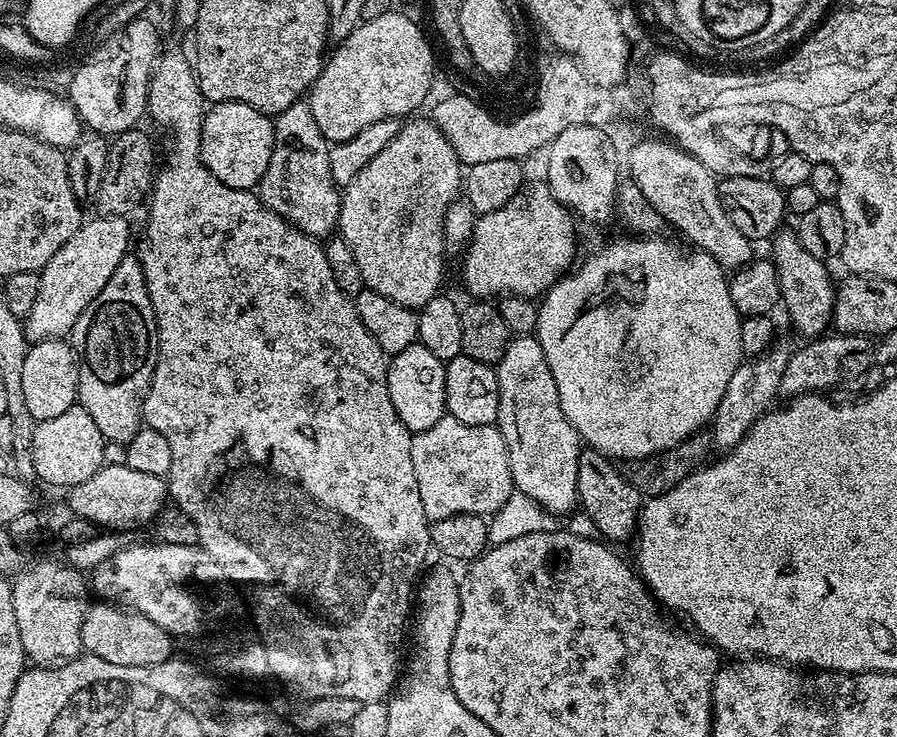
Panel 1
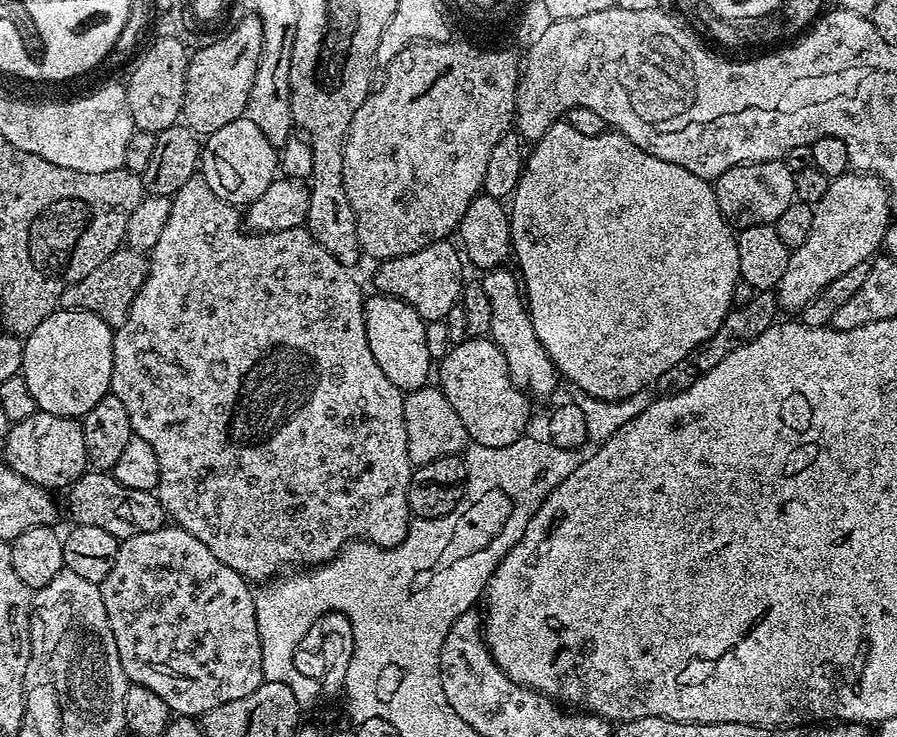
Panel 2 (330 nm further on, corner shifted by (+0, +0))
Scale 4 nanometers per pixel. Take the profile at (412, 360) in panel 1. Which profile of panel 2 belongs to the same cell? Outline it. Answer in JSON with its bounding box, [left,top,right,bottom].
[364,294,434,394]

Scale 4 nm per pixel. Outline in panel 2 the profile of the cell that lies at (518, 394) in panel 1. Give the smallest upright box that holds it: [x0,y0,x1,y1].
[482,266,558,397]

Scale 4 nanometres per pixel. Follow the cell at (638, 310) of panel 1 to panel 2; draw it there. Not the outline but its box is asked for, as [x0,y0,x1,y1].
[510,122,740,400]

